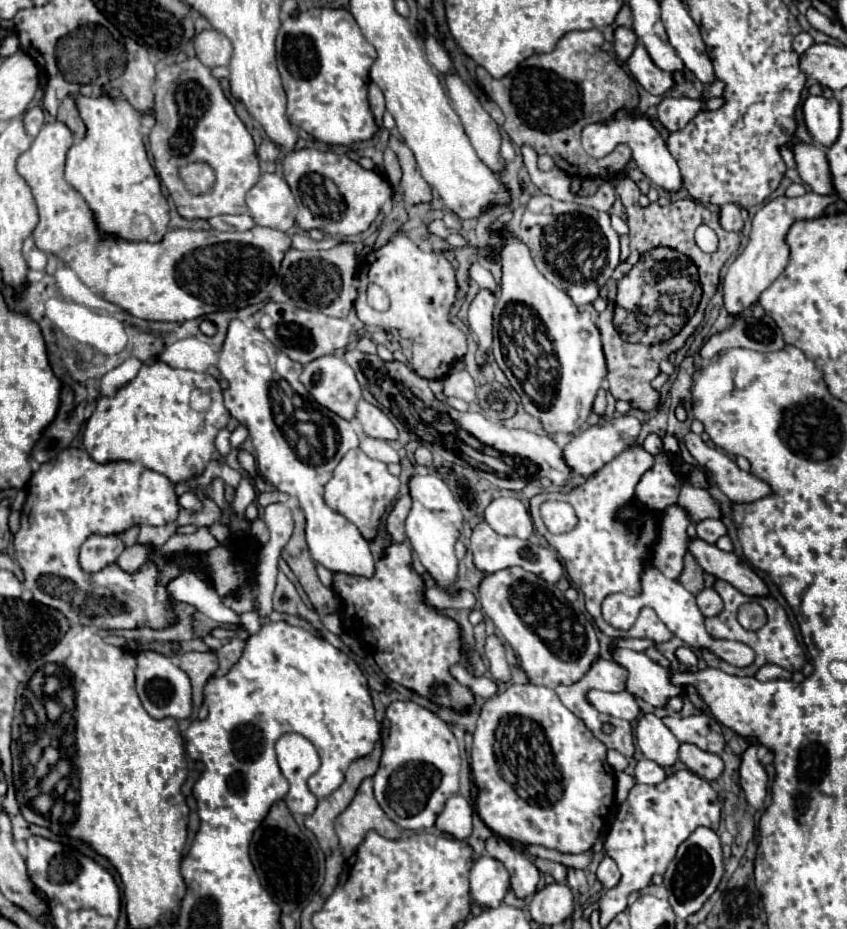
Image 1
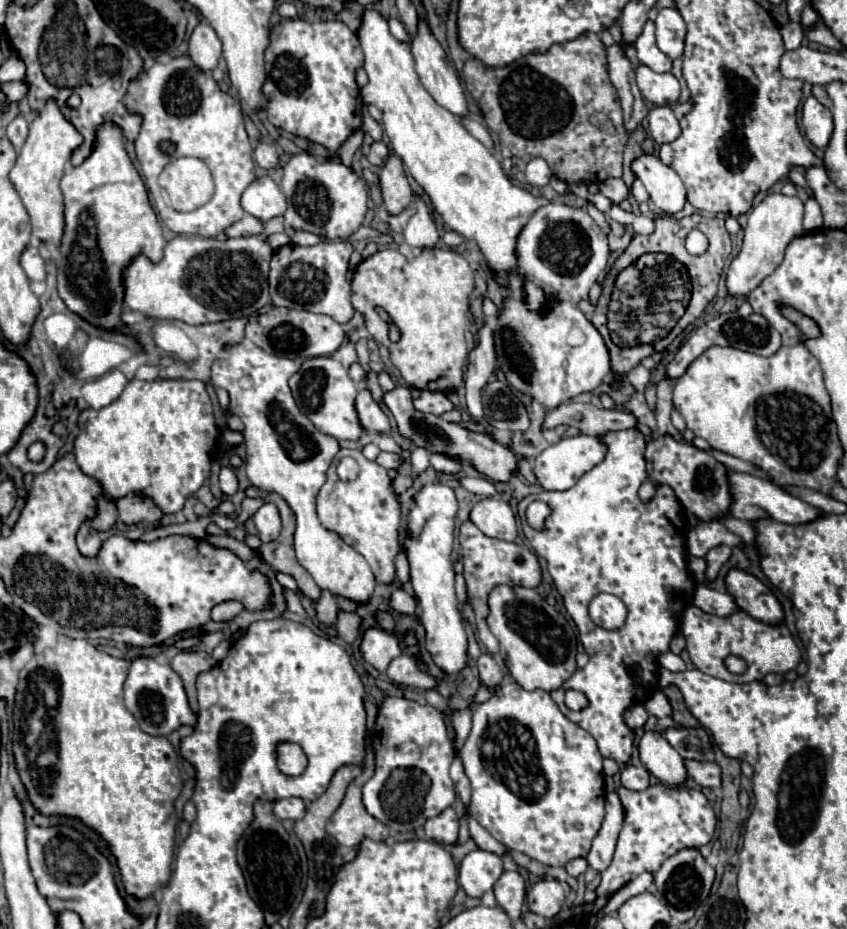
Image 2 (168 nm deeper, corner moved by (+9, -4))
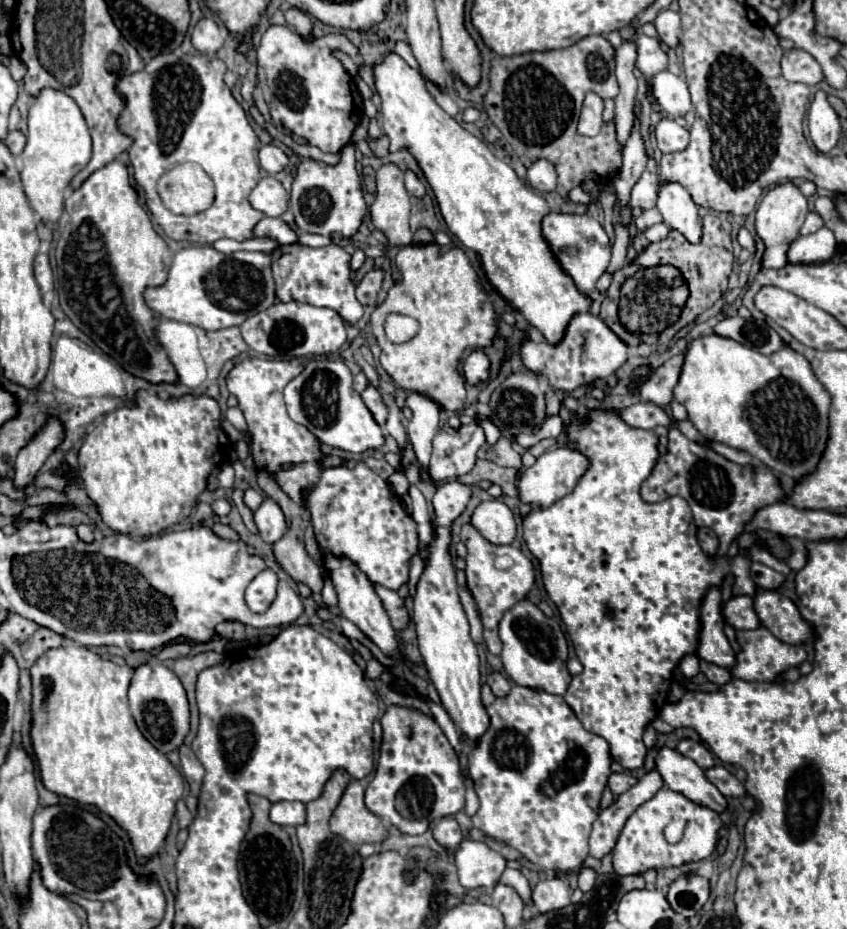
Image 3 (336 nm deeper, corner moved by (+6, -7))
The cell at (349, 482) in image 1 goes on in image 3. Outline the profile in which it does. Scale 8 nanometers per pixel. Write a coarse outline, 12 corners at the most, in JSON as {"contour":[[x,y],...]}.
{"contour":[[359,461],[321,473],[309,511],[321,549],[399,589],[415,521]]}

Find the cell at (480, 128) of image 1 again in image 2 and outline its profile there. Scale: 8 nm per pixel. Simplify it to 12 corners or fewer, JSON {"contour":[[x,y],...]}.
{"contour":[[426,20],[410,42],[428,94],[454,116],[468,116],[456,68]]}

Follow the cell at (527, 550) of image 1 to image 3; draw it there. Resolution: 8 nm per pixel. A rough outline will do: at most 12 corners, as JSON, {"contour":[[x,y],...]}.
{"contour":[[463,525],[467,587],[483,639],[501,653],[501,615],[527,597],[535,567],[521,549]]}

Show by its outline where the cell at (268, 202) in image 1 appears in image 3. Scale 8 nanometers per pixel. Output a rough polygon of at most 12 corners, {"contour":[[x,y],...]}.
{"contour":[[275,177],[251,191],[249,203],[267,217],[287,211],[289,193]]}

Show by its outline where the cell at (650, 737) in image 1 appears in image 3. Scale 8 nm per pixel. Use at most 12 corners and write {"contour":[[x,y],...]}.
{"contour":[[661,747],[655,769],[665,787],[723,811],[727,799],[703,769]]}

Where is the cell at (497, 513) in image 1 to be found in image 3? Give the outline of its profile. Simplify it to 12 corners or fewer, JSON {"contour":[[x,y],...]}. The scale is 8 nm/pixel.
{"contour":[[497,499],[479,503],[471,525],[495,545],[517,533],[511,509]]}

